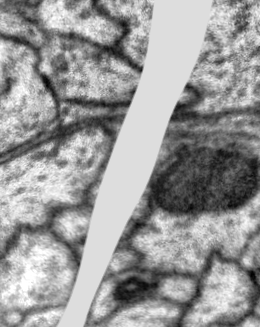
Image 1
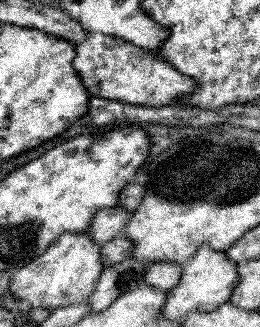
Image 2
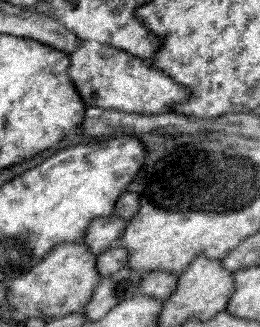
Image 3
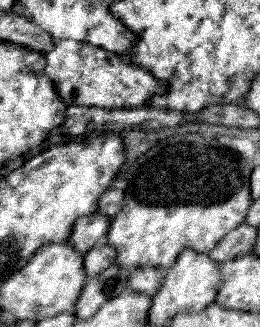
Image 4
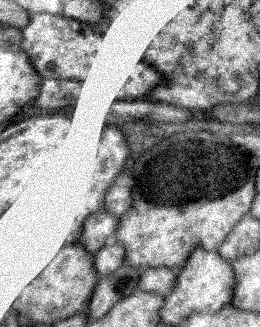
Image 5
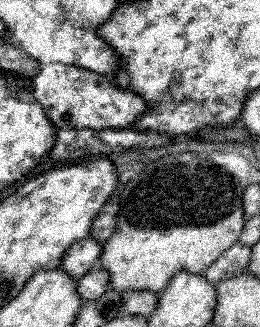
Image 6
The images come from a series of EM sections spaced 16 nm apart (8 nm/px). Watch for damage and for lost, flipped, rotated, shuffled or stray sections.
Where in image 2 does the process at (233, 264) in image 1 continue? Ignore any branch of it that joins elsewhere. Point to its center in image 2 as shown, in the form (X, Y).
(208, 281)

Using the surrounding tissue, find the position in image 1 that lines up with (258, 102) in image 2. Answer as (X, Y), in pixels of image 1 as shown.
(259, 109)

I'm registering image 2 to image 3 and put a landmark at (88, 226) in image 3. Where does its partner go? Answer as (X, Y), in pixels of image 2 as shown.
(91, 216)

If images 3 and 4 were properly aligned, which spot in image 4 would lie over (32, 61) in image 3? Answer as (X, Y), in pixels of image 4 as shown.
(11, 63)

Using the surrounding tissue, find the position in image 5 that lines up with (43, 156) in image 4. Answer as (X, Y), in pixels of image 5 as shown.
(17, 127)

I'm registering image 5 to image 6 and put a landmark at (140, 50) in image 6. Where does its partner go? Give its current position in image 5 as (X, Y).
(123, 0)

